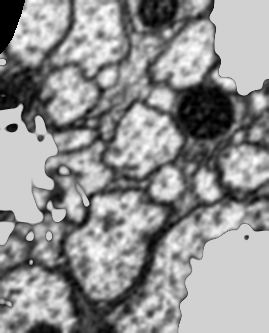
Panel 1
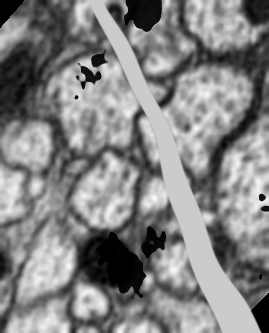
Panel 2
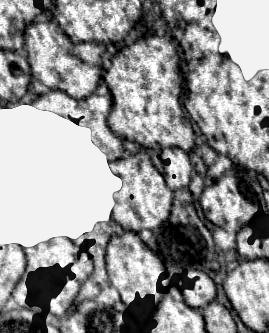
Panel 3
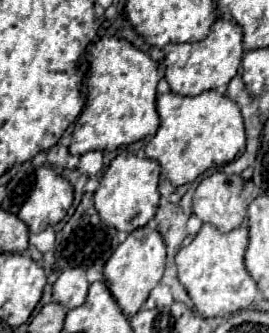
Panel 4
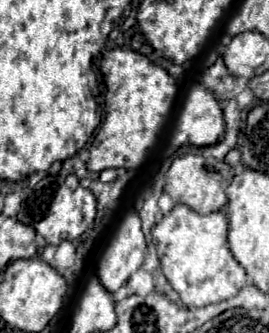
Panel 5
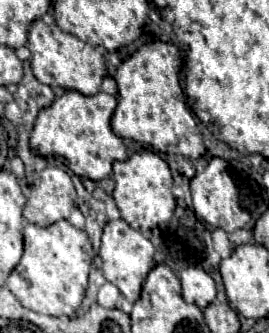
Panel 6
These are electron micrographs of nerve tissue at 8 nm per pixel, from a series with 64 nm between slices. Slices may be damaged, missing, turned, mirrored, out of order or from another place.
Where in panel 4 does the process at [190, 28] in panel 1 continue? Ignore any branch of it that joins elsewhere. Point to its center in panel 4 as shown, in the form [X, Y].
[138, 264]

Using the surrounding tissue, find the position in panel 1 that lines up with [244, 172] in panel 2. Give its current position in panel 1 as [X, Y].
[187, 249]

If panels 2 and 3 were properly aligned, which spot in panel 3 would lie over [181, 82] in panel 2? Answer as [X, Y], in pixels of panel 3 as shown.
[110, 81]

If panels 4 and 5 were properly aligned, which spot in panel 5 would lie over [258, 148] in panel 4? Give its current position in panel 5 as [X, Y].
[241, 136]

